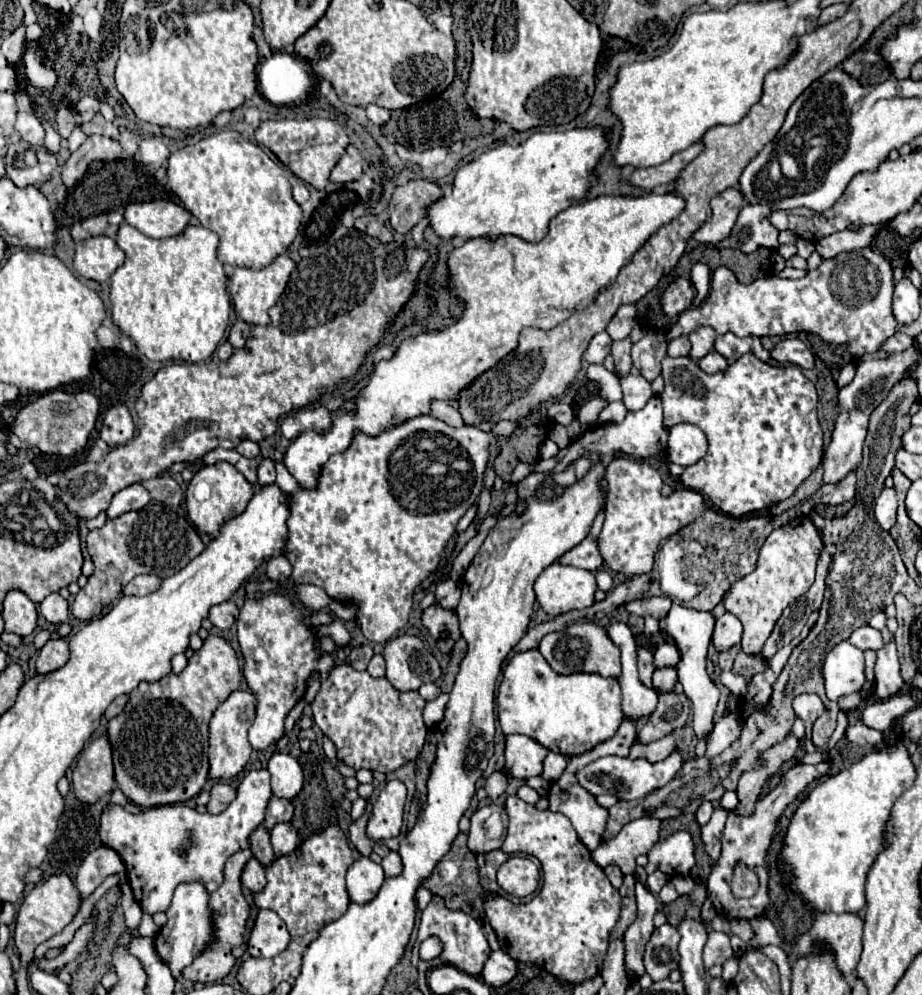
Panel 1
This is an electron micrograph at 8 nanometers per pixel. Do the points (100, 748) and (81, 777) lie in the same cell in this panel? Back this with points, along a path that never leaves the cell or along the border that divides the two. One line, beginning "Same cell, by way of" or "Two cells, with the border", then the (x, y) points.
Same cell, by way of (87, 762)

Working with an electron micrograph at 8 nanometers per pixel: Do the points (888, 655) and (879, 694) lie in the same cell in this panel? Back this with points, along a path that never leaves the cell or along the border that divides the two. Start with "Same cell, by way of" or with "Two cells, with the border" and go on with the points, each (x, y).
Same cell, by way of (884, 673)

